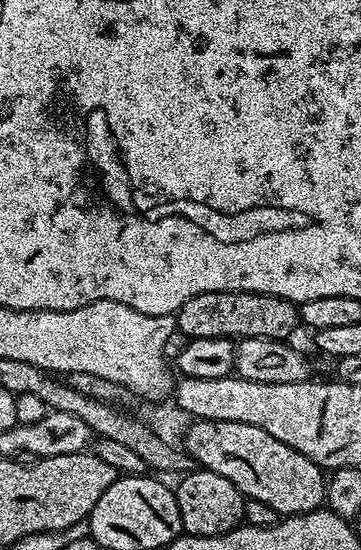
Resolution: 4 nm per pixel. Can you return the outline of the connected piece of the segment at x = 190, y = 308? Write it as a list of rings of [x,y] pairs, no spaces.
[[[214,291],[213,293],[201,293],[180,307],[177,312],[177,330],[193,339],[282,339],[290,340],[295,330],[300,330],[301,320],[299,309],[289,299],[282,299],[276,295],[262,295],[256,291]]]

